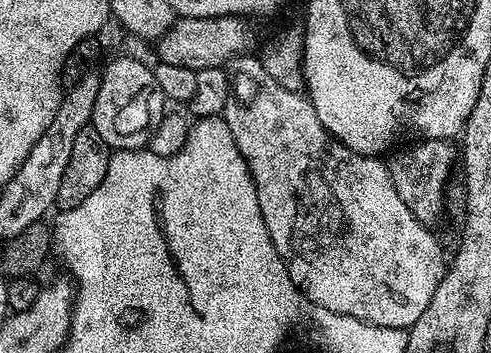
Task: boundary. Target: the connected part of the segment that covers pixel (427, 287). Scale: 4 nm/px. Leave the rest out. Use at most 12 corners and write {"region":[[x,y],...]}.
{"region":[[253,54],[223,119],[310,305],[409,329],[445,276],[388,163]]}

